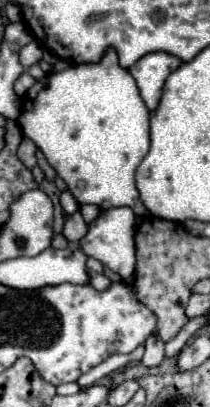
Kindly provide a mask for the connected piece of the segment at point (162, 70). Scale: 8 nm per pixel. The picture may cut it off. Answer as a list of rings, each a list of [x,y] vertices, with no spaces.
[[[152,52],[142,56],[132,68],[130,74],[134,76],[140,94],[146,102],[148,110],[156,110],[162,94],[162,86],[172,70],[176,70],[182,64],[180,58],[166,54],[166,52]]]

